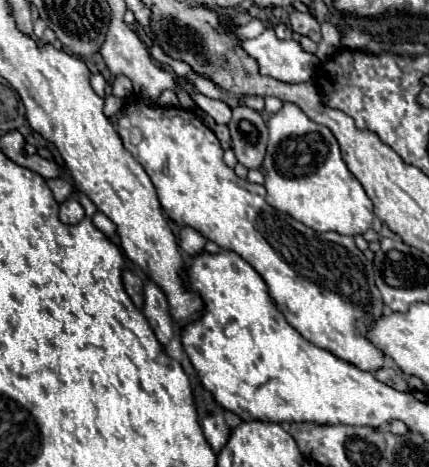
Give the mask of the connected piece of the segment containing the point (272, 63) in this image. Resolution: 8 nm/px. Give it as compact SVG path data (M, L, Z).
M270 23L258 38L244 40L242 48L260 64L262 74L290 84L314 80L320 66L320 58L306 52L300 42L276 38Z

